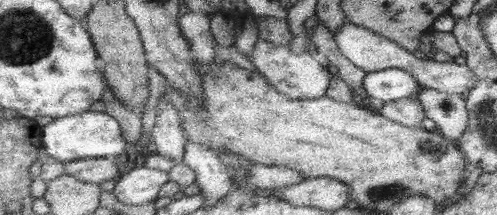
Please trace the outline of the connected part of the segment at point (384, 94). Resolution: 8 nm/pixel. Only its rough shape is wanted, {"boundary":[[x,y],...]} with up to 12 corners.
{"boundary":[[400,68],[367,73],[362,85],[383,102],[415,97],[423,87]]}

